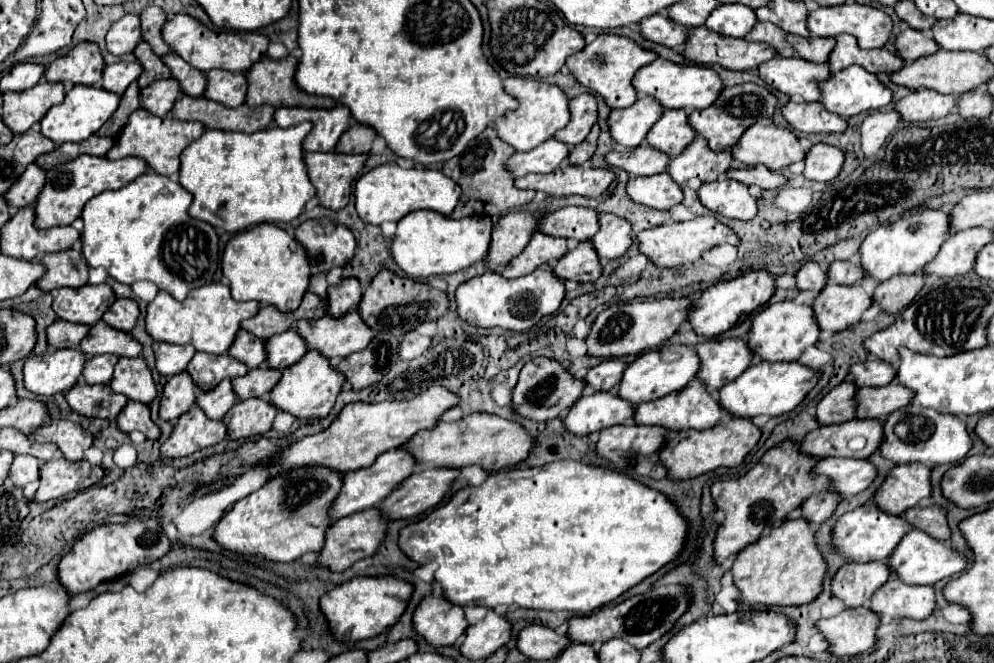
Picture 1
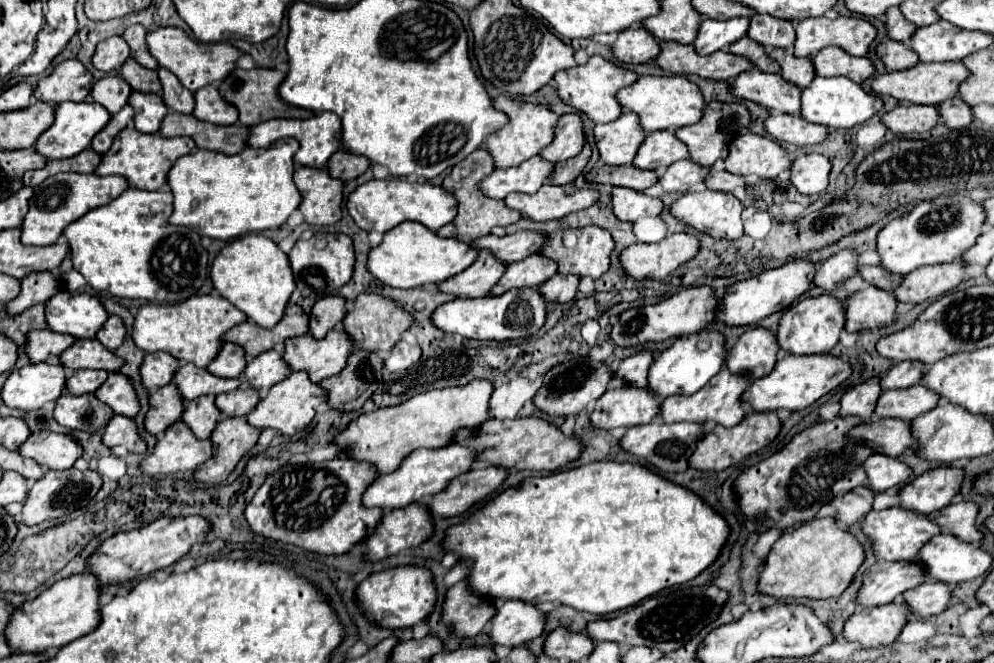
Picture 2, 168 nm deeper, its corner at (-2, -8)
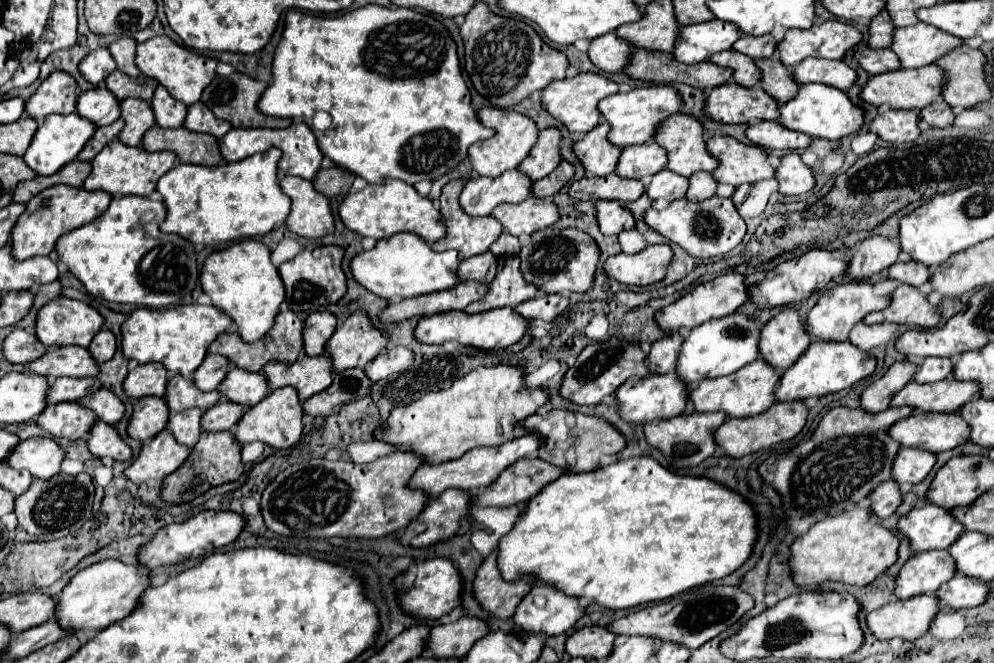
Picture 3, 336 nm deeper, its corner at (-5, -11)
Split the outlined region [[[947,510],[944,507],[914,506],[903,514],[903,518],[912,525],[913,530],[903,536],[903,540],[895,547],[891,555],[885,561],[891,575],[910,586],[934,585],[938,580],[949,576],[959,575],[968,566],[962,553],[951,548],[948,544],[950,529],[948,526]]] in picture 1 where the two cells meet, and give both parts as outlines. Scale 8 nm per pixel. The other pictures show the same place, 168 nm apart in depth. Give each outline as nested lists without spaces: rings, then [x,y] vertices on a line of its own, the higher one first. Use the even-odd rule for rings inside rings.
[[[917,505],[903,514],[903,518],[913,529],[928,533],[931,538],[943,543],[948,543],[950,538],[946,517],[947,510],[939,505],[922,506],[922,508]]]
[[[915,529],[903,536],[885,564],[892,576],[910,586],[934,585],[938,580],[959,575],[968,566],[965,556],[952,549],[950,544],[935,540],[928,533]]]

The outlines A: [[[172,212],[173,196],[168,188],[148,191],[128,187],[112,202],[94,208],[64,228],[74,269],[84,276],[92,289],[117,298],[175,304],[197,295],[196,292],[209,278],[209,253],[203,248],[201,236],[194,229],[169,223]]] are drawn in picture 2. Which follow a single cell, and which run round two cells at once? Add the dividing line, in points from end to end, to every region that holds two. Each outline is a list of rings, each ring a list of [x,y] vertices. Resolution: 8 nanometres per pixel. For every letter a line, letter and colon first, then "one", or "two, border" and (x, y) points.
A: one

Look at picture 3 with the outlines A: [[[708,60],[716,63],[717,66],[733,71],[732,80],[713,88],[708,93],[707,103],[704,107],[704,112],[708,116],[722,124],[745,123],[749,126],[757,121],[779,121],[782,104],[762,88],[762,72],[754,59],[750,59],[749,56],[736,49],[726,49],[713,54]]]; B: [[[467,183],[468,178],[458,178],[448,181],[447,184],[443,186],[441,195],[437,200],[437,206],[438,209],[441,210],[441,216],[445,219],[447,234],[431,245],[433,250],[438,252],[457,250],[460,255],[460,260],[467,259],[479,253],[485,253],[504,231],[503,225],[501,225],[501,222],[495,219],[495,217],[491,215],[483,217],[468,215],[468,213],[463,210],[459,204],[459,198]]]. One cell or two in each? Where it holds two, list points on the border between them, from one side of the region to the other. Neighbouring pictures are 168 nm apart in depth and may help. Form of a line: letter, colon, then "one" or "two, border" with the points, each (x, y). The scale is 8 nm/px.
A: two, border (732, 80), (744, 86), (761, 86)
B: one

